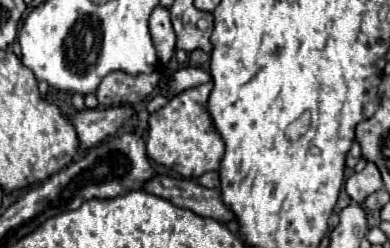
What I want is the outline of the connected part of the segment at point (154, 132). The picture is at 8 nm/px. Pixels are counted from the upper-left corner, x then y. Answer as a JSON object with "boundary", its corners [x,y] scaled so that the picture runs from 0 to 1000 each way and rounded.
{"boundary":[[[544,335],[477,359],[446,383],[410,448],[390,456],[379,480],[379,552],[374,552],[379,633],[477,722],[508,722],[528,690],[554,690],[574,625],[574,569],[554,536],[538,464],[528,448],[538,367]]]}

